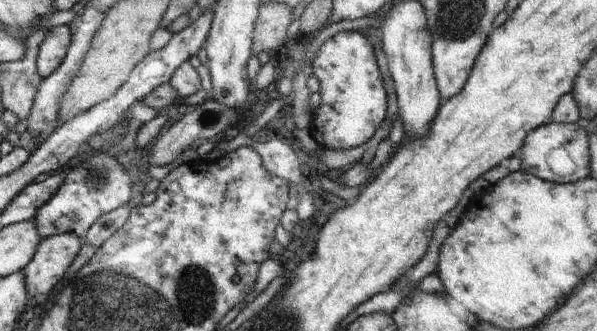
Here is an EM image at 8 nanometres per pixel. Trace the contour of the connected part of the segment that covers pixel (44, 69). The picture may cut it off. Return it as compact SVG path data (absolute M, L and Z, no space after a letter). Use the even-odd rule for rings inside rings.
M67 24L51 26L45 32L36 58L37 72L43 79L53 74L65 58L67 47L71 44L70 34Z

